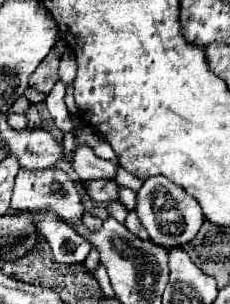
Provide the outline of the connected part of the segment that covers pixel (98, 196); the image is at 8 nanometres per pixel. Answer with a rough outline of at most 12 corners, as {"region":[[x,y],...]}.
{"region":[[113,180],[83,182],[87,196],[109,204],[119,194]]}

